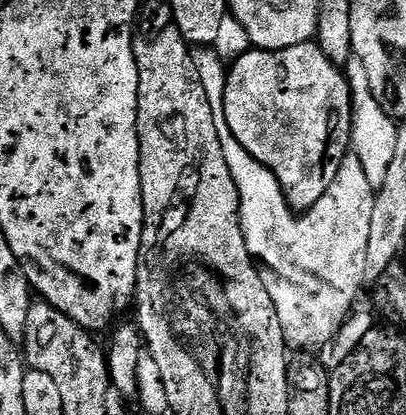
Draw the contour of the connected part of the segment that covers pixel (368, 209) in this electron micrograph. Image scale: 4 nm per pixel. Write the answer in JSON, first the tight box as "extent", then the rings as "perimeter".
{"extent":[195,48,377,352],"perimeter":[[[212,48],[201,49],[195,60],[202,88],[206,88],[206,100],[210,100],[214,112],[214,128],[218,128],[224,159],[238,188],[240,227],[246,248],[267,271],[270,300],[274,300],[285,343],[297,346],[300,352],[312,352],[315,346],[327,347],[353,313],[360,286],[365,285],[363,272],[377,191],[370,186],[358,156],[348,152],[331,193],[312,206],[310,216],[297,216],[288,205],[279,180],[238,144],[226,124],[226,63]]]}

